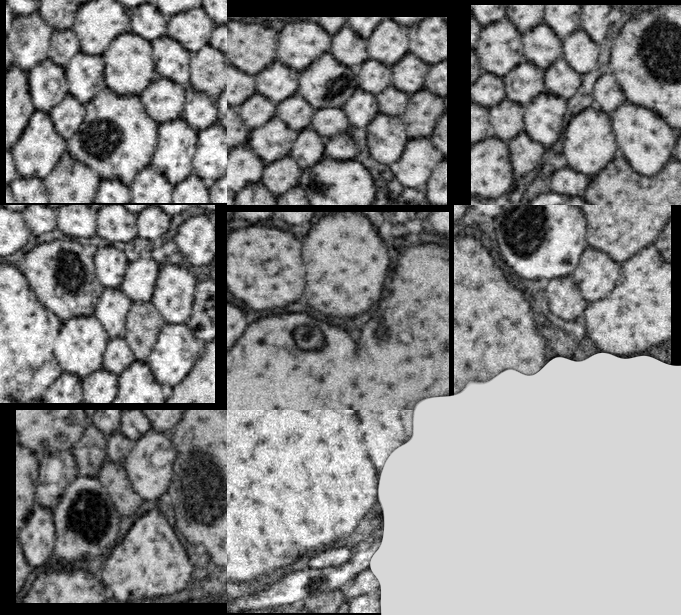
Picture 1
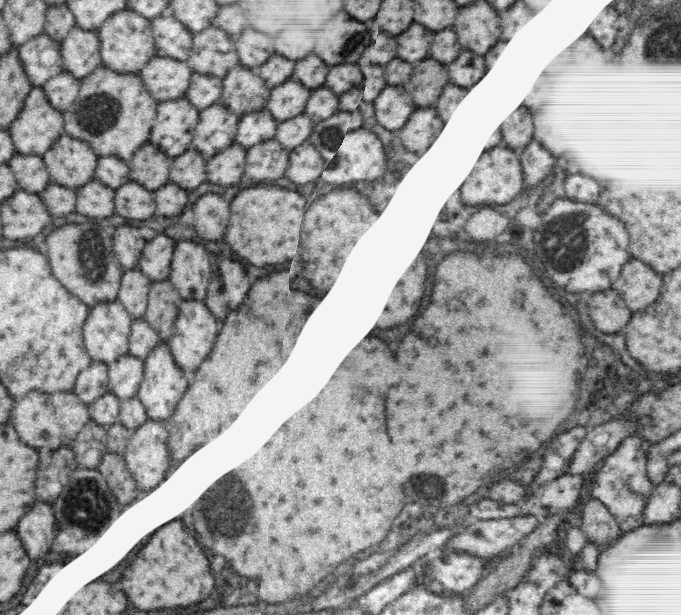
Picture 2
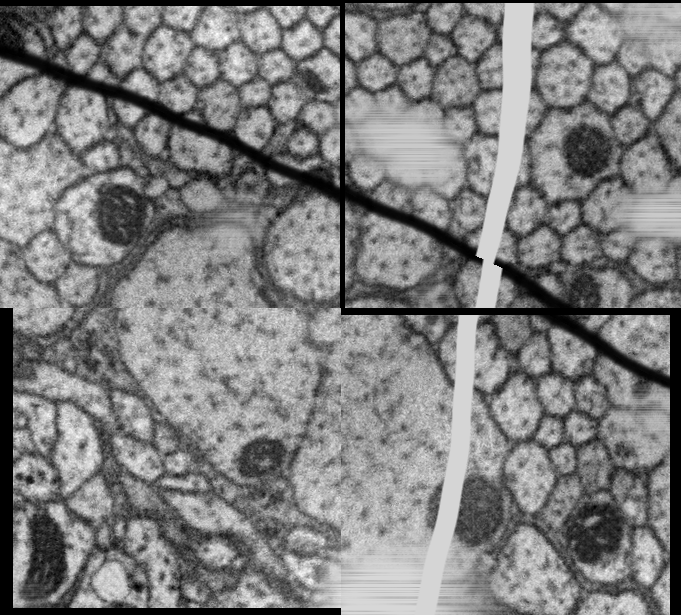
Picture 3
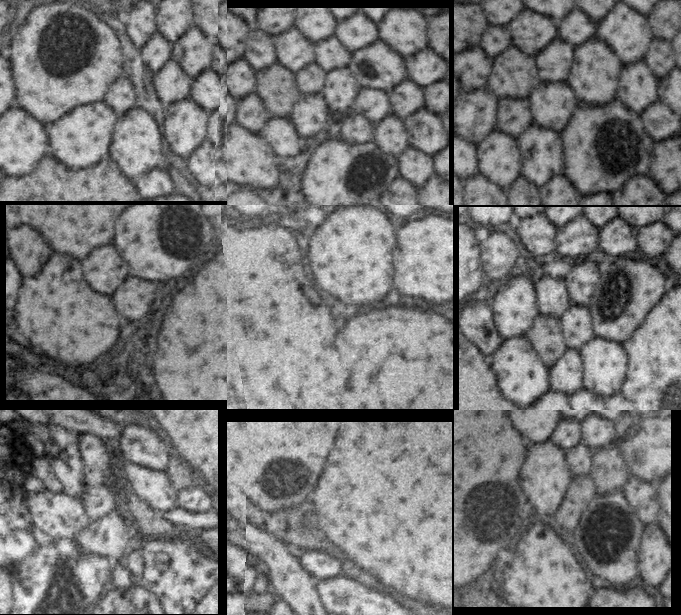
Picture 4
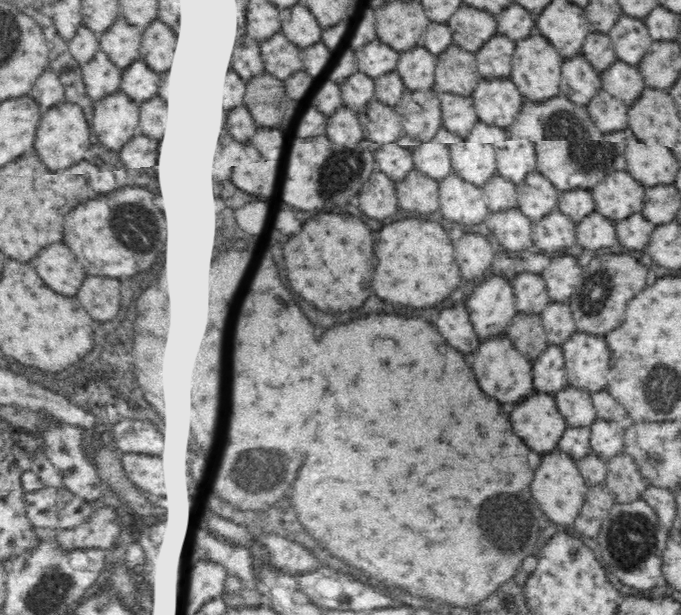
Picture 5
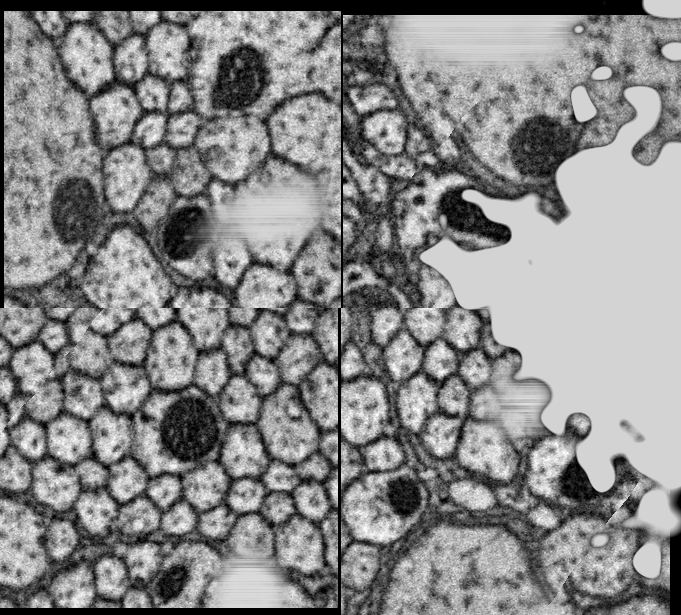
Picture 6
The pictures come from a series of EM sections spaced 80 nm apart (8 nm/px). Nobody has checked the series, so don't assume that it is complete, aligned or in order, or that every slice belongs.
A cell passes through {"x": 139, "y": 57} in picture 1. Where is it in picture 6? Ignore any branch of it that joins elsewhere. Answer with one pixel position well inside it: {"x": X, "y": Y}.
{"x": 172, "y": 360}

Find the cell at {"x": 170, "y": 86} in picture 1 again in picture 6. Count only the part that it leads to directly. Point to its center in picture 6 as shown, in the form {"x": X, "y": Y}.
{"x": 125, "y": 388}

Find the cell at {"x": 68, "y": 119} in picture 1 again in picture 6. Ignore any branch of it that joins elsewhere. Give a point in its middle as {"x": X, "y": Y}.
{"x": 240, "y": 403}

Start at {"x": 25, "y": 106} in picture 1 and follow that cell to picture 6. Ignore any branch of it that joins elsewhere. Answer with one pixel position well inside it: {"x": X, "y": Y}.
{"x": 290, "y": 437}

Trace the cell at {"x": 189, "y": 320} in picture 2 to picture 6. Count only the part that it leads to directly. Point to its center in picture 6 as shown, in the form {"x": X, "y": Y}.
{"x": 88, "y": 55}

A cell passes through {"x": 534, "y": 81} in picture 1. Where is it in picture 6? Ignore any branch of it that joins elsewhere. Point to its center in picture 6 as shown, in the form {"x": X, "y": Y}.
{"x": 441, "y": 362}

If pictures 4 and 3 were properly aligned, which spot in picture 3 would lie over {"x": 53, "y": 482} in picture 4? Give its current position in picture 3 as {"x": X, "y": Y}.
{"x": 36, "y": 455}

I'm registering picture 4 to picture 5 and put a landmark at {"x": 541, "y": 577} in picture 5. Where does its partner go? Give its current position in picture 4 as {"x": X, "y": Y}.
{"x": 521, "y": 572}

